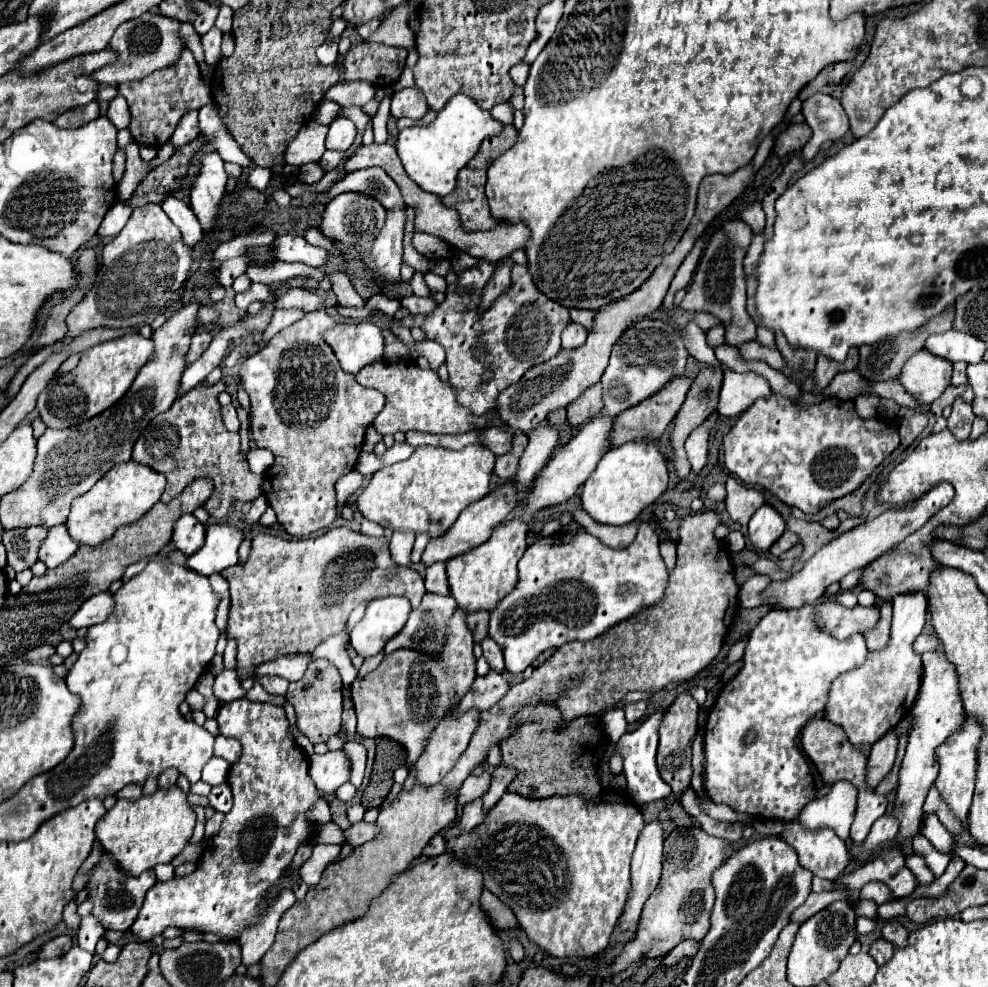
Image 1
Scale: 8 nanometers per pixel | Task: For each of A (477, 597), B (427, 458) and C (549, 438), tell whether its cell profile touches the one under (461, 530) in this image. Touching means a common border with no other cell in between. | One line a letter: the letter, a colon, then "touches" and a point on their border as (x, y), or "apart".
A: touches (478, 545)
B: touches (459, 515)
C: touches (516, 484)

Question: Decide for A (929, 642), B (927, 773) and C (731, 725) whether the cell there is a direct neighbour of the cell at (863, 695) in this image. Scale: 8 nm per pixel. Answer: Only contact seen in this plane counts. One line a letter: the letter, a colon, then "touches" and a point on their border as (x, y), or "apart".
A: touches (912, 645)
B: touches (919, 686)
C: touches (840, 675)

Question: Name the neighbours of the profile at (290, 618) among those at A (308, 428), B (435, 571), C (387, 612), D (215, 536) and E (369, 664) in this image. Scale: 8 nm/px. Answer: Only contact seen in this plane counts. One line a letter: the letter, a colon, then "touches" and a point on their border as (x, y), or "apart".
A: touches (313, 534)
B: touches (424, 585)
C: touches (392, 595)
D: touches (230, 567)
E: apart

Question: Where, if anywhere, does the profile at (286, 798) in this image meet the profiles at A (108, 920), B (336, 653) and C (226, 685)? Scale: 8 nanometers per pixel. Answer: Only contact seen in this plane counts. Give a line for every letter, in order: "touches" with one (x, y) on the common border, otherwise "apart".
A: touches (142, 903)
B: apart
C: touches (233, 699)

